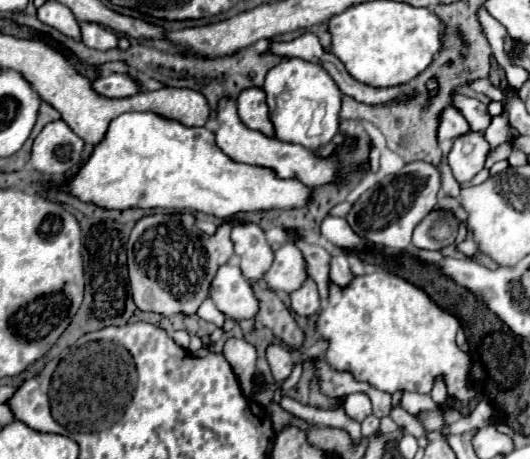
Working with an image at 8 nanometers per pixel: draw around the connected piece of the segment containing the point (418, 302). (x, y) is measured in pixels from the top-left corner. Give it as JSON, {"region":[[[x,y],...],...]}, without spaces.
{"region":[[[373,272],[365,276],[355,276],[347,288],[331,284],[329,300],[319,314],[317,328],[321,336],[329,340],[325,358],[335,370],[349,370],[357,380],[365,380],[371,386],[389,394],[397,390],[429,394],[435,380],[443,378],[449,396],[457,400],[471,400],[479,394],[481,388],[479,384],[473,384],[469,380],[473,358],[469,352],[463,352],[455,342],[459,328],[457,324],[459,320],[453,314],[433,304],[433,300],[429,300],[429,296],[425,296],[425,292],[421,292],[417,286],[391,272]]]}

